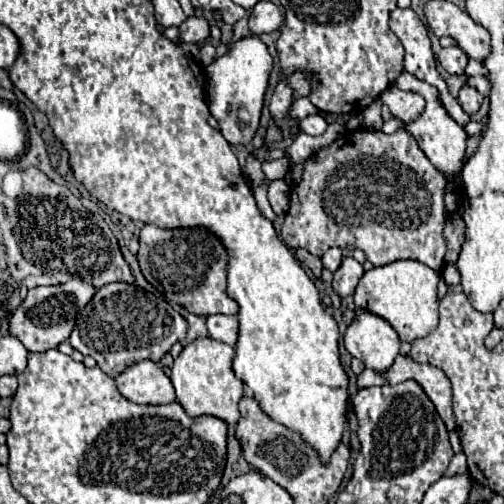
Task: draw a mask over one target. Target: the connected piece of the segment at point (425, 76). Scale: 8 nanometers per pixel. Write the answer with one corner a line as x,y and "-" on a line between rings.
396,8
392,14
390,14
390,30
400,38
400,42
404,44
404,50
406,50
406,58
404,58
404,66
406,66
406,72
412,72
414,78
418,80
426,80
430,84
434,84
440,92
440,100
444,104
444,108
448,110
448,114
460,124
460,126
466,126
470,122
470,116
460,108
460,104
448,94
448,86
446,82
442,80
442,76
436,72
436,58
434,58
434,52
432,52
432,46
430,46
430,38
428,38
428,30
426,26
422,24
422,20
414,14
414,10
406,8

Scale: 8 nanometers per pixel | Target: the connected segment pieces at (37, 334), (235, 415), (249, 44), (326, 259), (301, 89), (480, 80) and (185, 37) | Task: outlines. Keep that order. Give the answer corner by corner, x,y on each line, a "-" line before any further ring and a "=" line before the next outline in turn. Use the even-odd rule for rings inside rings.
78,276
70,278
64,284
30,288
28,296
22,300
10,322
10,334
16,336
26,346
28,352
44,352
56,348
62,340
70,338
78,312
92,300
94,294
96,288
88,280
82,280
=
200,338
184,346
180,356
174,360
170,380
176,388
178,402
188,416
216,416
226,424
236,424
240,420
238,402
242,398
244,384
232,372
232,358
236,350
230,344
218,342
214,338
=
244,36
230,44
224,56
216,58
206,66
208,76
208,108
210,114
218,120
222,136
230,144
248,144
260,124
260,112
264,106
264,94
268,88
268,76
272,70
274,58
268,52
268,46
258,36
=
330,248
324,256
322,256
322,264
324,268
328,268
330,272
334,272
342,262
342,250
340,248
=
292,74
288,78
288,84
294,88
294,98
298,96
308,96
308,90
312,88
310,86
310,78
306,74
=
472,76
472,78
468,78
468,84
474,86
488,100
488,96
490,96
490,82
484,76
=
190,16
188,20
184,20
180,26
180,36
178,36
178,44
202,44
206,42
206,38
210,36
210,26
208,20
202,16

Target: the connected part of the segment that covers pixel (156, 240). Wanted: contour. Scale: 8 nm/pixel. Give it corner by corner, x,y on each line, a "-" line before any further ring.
152,224
142,226
142,242
138,250
138,262
142,274
150,280
150,270
156,274
164,286
168,302
180,304
192,314
210,316
210,314
236,314
238,304
226,294
226,270
228,270
228,252
222,240
212,234
208,228
158,228

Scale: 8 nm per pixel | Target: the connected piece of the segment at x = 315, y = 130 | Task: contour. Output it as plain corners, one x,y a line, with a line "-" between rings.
312,114
312,116
306,116
306,118
304,118
304,132
310,134
310,136
320,136
320,134
324,134
326,126
328,126
326,120
324,120
322,116
318,116
318,114

